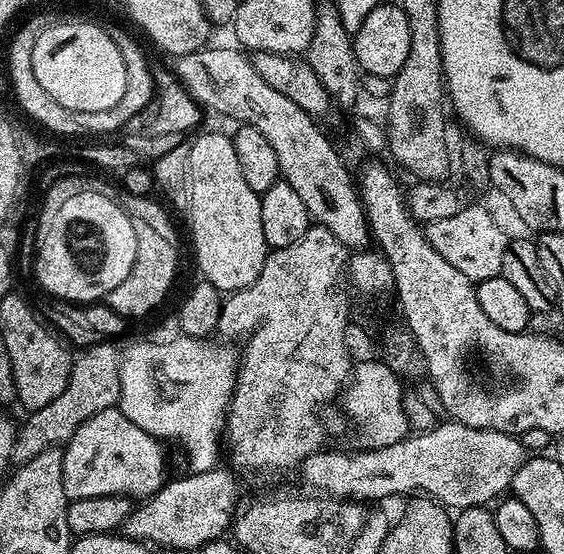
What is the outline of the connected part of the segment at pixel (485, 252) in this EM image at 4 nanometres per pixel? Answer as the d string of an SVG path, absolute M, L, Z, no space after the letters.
M463 205L454 216L427 223L425 234L438 254L472 282L501 275L502 257L505 256L510 238L505 227L494 222L485 205Z

